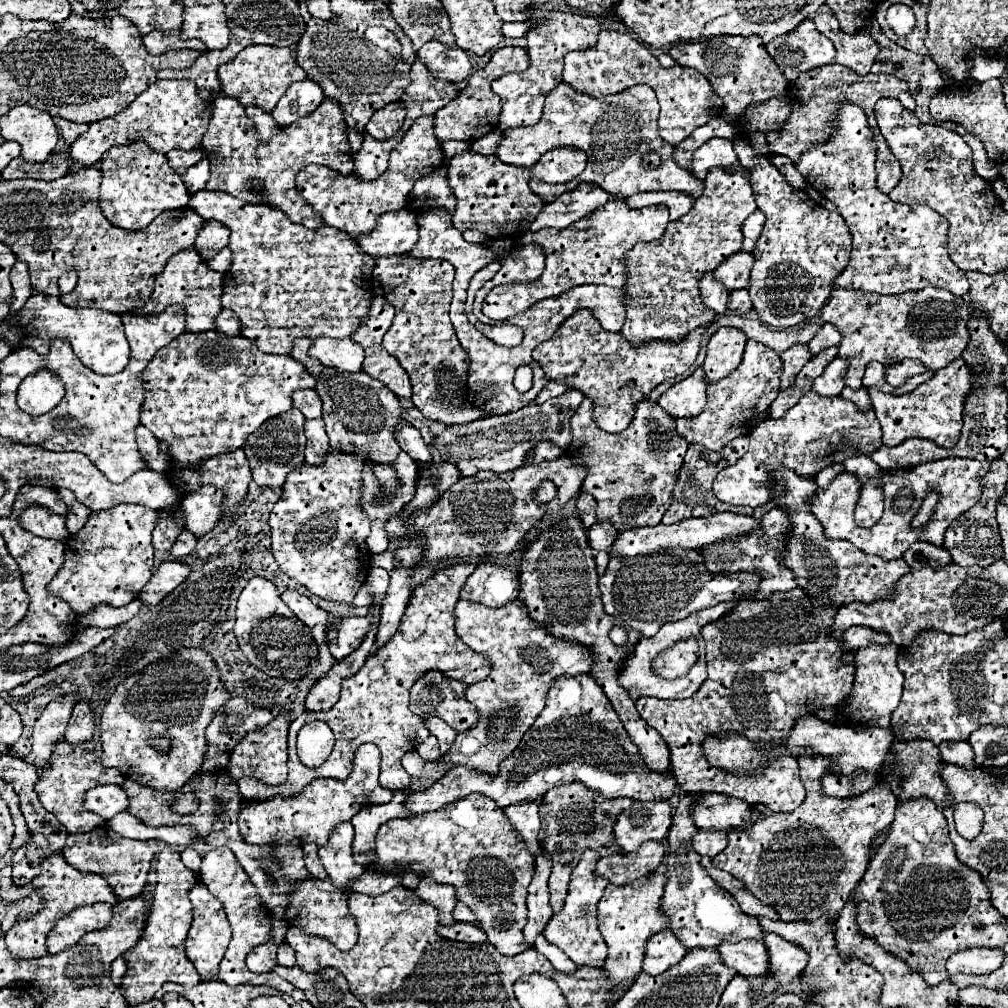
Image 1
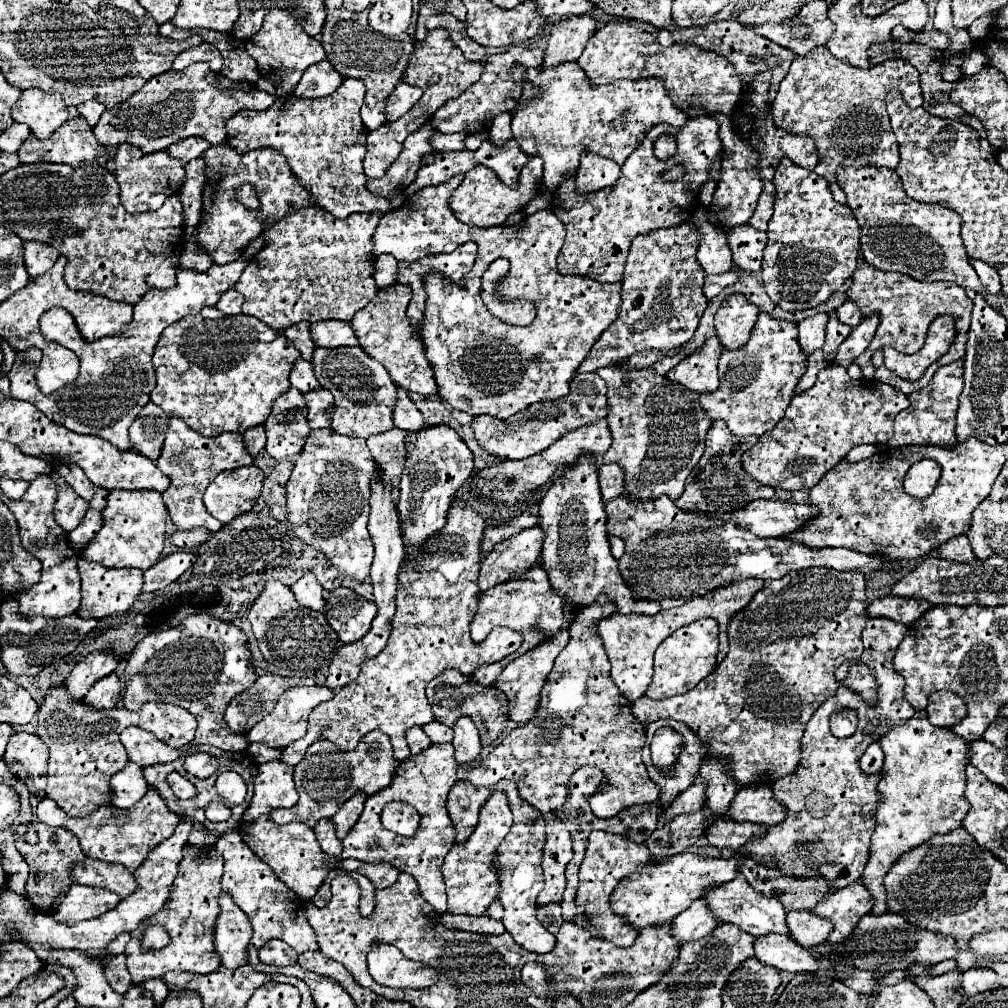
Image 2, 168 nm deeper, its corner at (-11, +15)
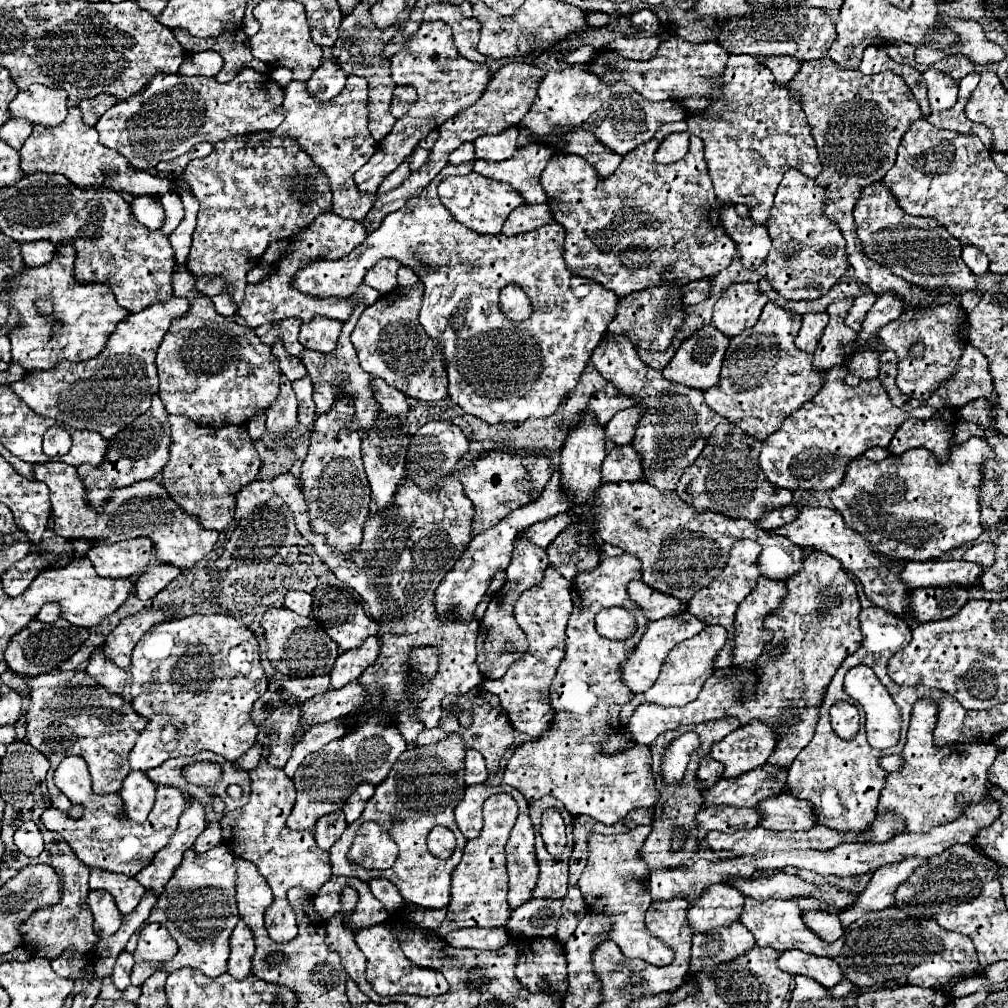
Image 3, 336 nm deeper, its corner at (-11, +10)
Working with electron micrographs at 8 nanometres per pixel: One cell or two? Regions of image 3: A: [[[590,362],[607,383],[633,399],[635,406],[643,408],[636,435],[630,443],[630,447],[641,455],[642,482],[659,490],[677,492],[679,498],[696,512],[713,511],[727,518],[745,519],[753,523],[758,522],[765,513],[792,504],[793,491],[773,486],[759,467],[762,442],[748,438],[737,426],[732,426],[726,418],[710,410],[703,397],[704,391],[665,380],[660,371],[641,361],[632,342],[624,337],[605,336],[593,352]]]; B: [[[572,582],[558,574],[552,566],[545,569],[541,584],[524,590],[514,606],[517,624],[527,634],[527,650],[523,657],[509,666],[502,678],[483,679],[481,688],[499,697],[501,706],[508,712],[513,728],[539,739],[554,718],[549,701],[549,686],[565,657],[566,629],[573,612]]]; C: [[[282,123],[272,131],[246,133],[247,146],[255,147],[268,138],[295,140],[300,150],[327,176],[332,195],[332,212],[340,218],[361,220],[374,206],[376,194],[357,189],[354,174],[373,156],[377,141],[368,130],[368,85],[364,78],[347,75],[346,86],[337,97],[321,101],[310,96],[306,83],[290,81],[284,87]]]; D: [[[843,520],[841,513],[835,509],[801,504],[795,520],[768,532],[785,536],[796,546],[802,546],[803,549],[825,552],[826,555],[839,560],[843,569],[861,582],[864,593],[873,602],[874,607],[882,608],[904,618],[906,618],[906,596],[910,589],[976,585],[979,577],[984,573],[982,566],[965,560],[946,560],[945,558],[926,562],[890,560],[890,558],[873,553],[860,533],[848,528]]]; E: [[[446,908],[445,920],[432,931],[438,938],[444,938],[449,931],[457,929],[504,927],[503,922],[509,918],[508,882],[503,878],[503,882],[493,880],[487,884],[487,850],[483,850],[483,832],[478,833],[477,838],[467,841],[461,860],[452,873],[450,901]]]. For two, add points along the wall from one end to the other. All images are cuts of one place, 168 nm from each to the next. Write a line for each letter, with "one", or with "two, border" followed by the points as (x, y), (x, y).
A: two, border (727, 423), (720, 423), (710, 433), (698, 456), (680, 475), (674, 491)
B: one
C: one
D: two, border (903, 562), (897, 576), (909, 589)
E: one

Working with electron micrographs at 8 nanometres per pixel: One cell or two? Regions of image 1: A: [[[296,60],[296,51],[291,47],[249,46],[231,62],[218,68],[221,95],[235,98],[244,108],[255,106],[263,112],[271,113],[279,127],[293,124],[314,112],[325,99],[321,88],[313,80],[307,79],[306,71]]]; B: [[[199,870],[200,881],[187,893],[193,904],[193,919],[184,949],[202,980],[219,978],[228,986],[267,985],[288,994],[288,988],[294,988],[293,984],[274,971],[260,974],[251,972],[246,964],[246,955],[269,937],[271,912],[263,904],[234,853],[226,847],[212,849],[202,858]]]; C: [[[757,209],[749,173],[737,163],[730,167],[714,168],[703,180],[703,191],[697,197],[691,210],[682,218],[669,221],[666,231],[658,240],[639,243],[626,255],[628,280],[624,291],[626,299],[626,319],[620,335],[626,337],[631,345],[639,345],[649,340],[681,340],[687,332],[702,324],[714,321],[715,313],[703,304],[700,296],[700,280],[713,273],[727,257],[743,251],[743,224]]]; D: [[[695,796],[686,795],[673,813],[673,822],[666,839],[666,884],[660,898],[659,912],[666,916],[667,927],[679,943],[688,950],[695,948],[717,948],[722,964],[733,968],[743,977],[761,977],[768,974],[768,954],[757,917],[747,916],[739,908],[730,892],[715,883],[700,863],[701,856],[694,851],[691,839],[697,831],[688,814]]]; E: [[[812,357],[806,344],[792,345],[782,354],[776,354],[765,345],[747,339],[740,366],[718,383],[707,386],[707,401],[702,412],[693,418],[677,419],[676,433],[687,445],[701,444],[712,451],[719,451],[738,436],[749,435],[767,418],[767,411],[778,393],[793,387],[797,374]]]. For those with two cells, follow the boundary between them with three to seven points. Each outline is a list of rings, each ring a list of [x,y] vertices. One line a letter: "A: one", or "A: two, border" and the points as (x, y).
A: two, border (307, 79), (295, 81), (279, 98), (271, 113)
B: two, border (200, 881), (221, 904), (230, 926), (230, 939), (218, 966), (218, 977)
C: one
D: two, border (762, 940), (750, 937), (734, 942), (723, 940), (716, 947)
E: two, border (779, 354), (782, 364), (779, 376), (780, 391)

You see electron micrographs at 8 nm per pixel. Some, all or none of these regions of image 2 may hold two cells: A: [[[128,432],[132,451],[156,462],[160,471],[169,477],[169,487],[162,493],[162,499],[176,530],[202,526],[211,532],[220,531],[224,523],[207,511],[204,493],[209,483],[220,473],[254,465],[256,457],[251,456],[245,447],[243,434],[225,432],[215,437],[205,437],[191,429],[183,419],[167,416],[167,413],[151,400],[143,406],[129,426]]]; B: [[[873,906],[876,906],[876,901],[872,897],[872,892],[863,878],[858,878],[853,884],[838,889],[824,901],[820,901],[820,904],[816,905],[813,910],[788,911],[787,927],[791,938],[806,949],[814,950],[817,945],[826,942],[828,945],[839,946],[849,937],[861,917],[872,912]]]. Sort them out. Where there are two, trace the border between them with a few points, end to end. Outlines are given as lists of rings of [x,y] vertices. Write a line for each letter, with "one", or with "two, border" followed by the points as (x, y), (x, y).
A: two, border (169, 417), (162, 449), (156, 461)
B: two, border (811, 910), (823, 916), (832, 924), (833, 927), (826, 939), (827, 941)

